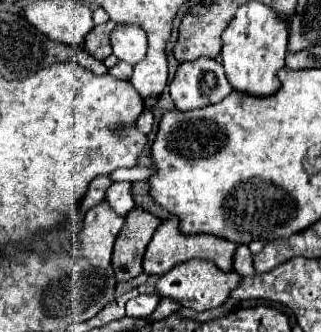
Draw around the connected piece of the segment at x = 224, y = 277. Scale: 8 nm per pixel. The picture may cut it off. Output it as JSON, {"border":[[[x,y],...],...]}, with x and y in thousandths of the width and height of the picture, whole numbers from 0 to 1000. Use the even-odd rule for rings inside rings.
{"border":[[[586,783],[573,795],[542,801],[517,825],[505,825],[492,837],[492,849],[486,849],[486,880],[492,880],[492,892],[530,898],[530,904],[555,910],[561,922],[598,928],[611,940],[636,940],[636,934],[692,922],[710,904],[717,880],[735,867],[748,837],[754,831],[735,825],[735,819],[692,819],[692,813],[679,813],[648,783]]]}

